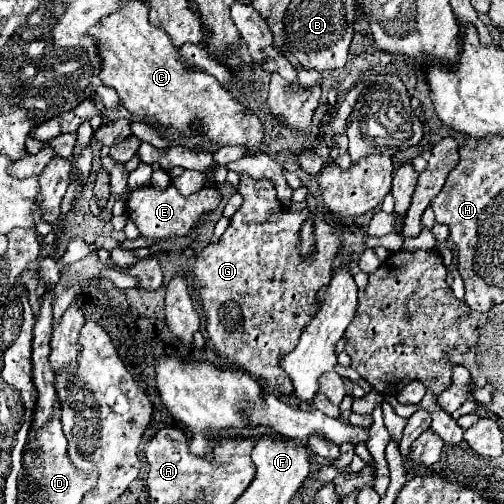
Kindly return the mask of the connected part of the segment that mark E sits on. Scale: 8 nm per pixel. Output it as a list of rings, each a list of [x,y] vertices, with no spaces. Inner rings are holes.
[[[170,183],[164,191],[152,185],[144,185],[140,189],[134,189],[126,197],[126,213],[138,227],[142,237],[154,237],[154,239],[168,239],[168,237],[186,237],[196,223],[206,221],[210,213],[214,213],[220,205],[220,191],[216,187],[206,187],[190,197],[180,195],[180,191]]]

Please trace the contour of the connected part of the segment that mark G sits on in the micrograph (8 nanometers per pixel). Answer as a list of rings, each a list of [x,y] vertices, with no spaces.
[[[240,173],[240,183],[236,191],[242,195],[244,203],[230,219],[230,227],[220,237],[216,245],[206,245],[200,255],[196,257],[196,265],[192,271],[192,281],[196,285],[196,299],[200,301],[206,317],[206,331],[212,343],[218,349],[218,357],[226,363],[236,365],[252,373],[254,377],[264,379],[272,385],[278,393],[288,395],[292,393],[292,383],[284,371],[280,371],[280,357],[296,347],[300,333],[310,323],[312,315],[318,311],[318,293],[322,287],[330,283],[330,267],[334,257],[338,255],[342,241],[334,233],[334,229],[322,221],[318,215],[314,217],[314,243],[316,251],[308,257],[300,255],[300,227],[308,219],[310,209],[292,211],[286,209],[278,197],[274,183],[268,179],[252,179],[246,173]]]

